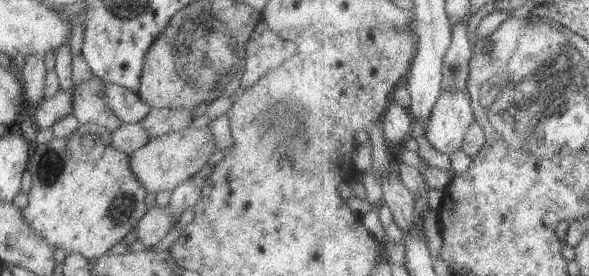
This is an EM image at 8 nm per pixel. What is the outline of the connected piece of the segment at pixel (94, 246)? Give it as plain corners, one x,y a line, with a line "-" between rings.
94,123
80,124
77,128
77,153
75,157
71,156
67,145
69,145
69,138
53,138
45,144
39,144
33,151
31,151
30,160
28,163
28,170
32,175
32,187
28,193
29,205
21,210
25,221
38,233
42,235
42,238
46,239
46,242
53,248
62,248
67,254
81,254
88,260
101,257
103,254
109,254
109,251
113,245
119,243
129,232
134,231
136,223
145,215
147,207
145,206
145,196
148,191
141,185
141,182
137,179
135,173
130,166
130,155
128,153
119,151
112,144
112,133
106,127

